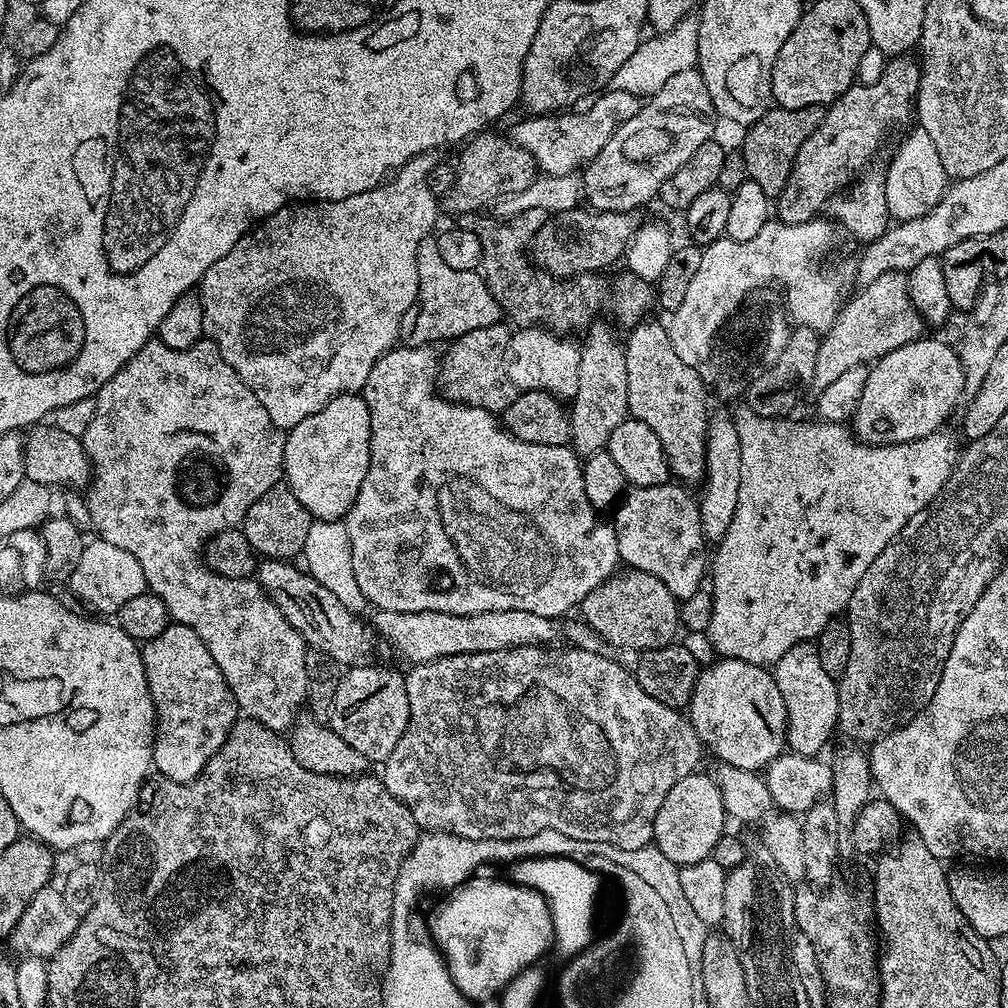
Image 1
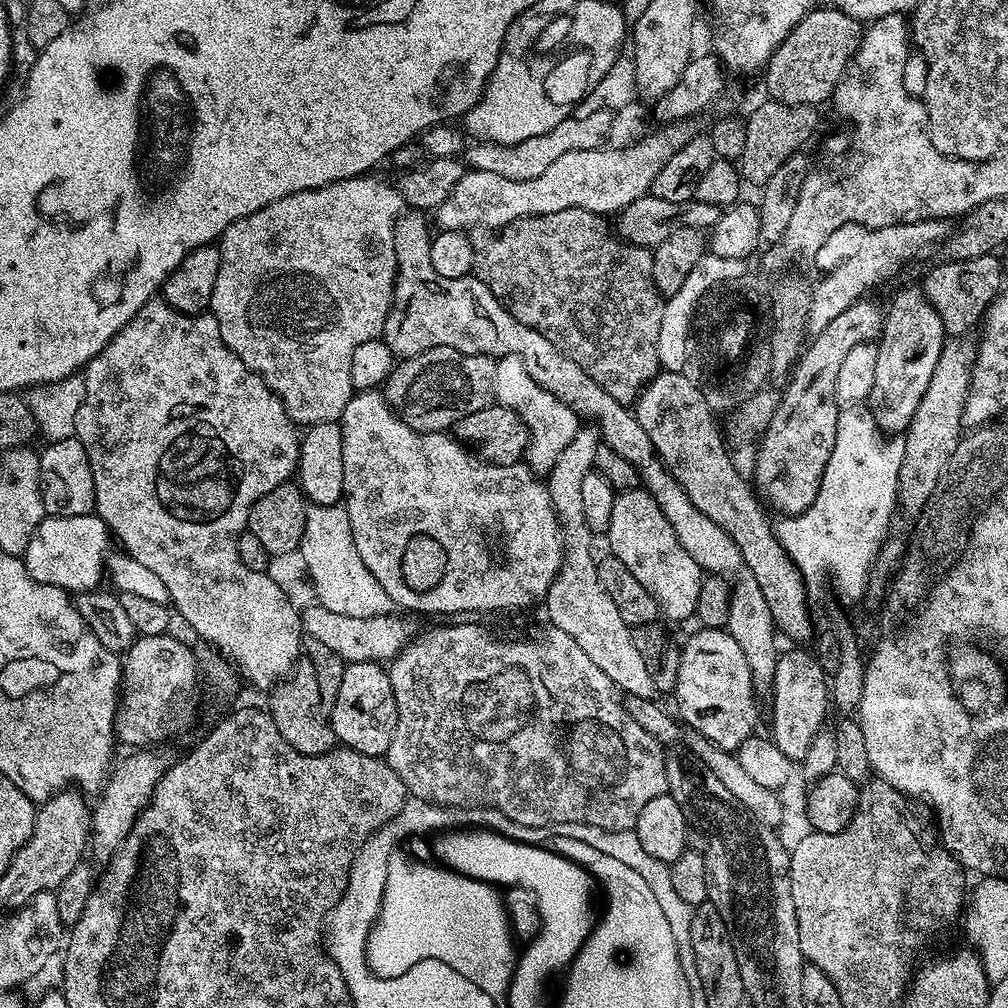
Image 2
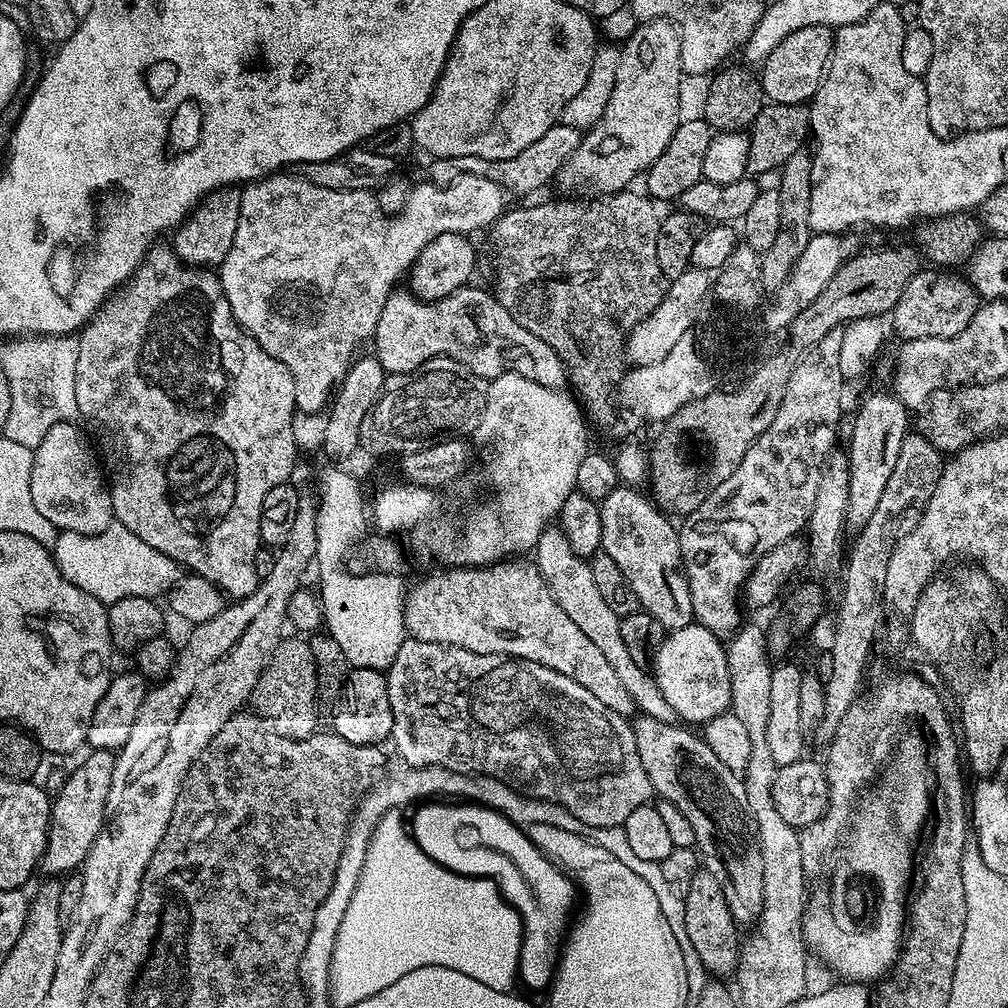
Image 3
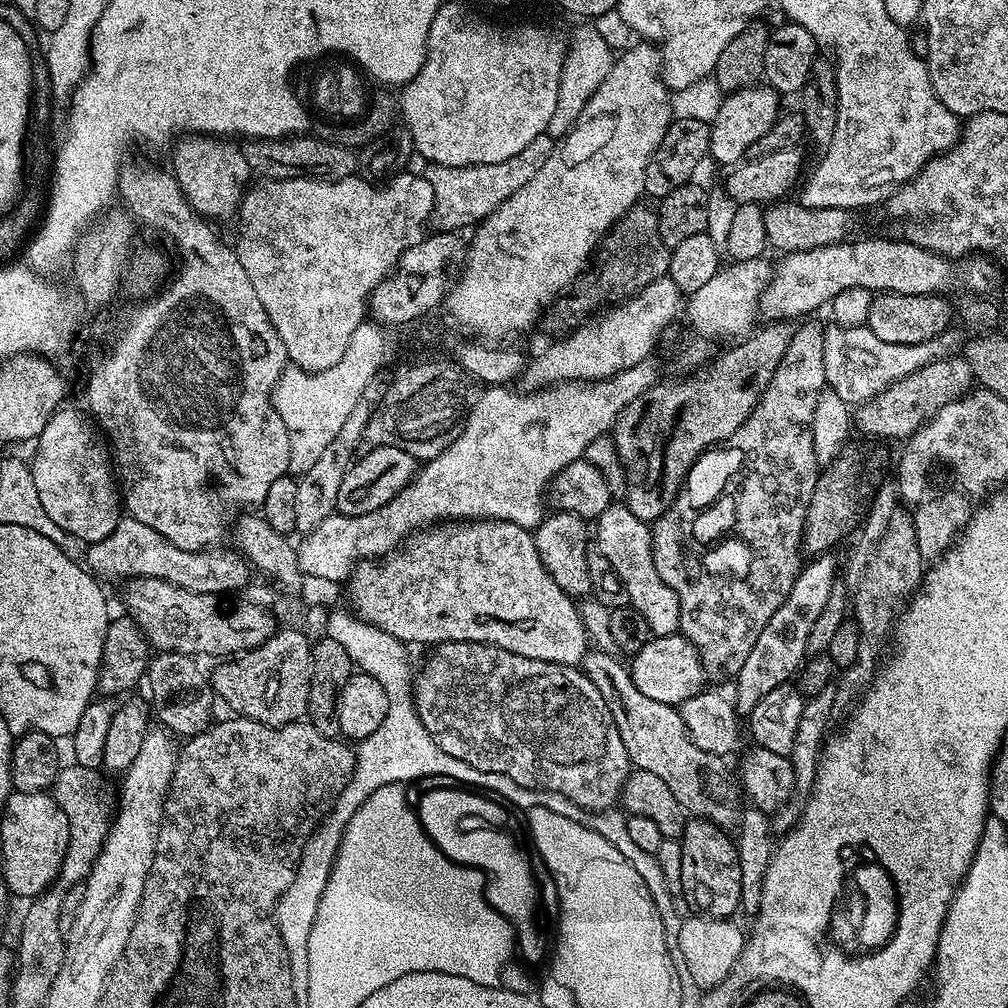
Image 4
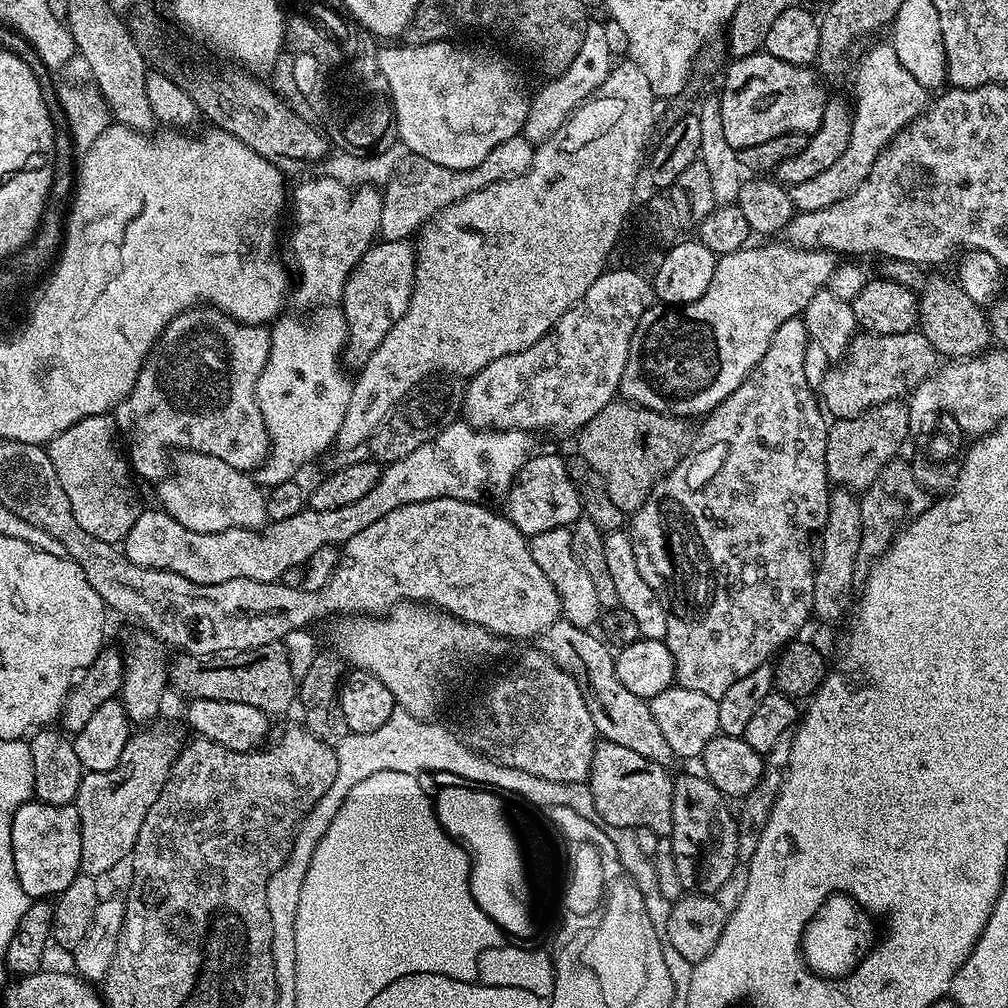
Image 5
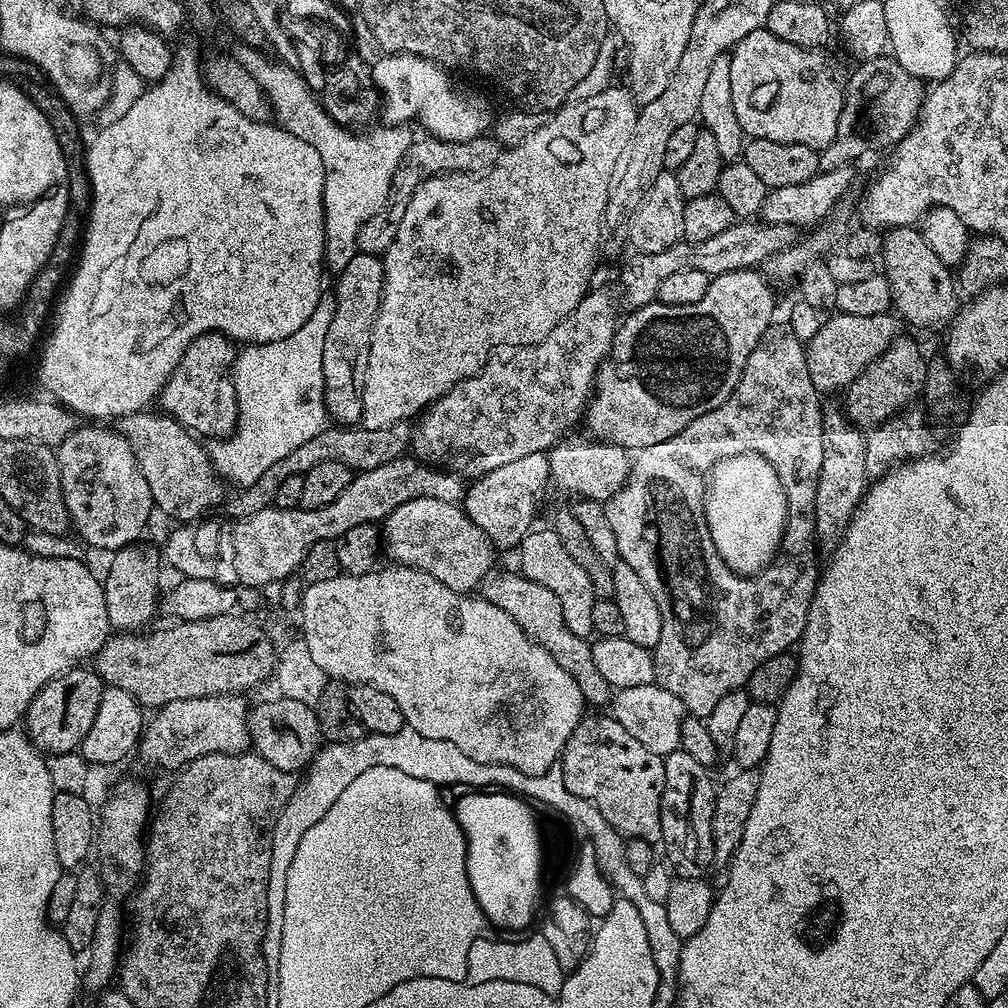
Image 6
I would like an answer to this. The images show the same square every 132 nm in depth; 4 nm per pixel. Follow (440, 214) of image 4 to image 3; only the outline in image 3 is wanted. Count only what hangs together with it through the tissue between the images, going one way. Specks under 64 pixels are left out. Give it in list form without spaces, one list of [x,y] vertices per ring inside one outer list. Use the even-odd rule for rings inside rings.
[[[556,123],[538,138],[538,142],[530,142],[522,154],[518,154],[509,160],[487,160],[486,158],[474,158],[473,156],[463,156],[462,158],[436,158],[432,163],[431,183],[448,184],[454,178],[465,176],[466,174],[478,174],[498,182],[509,193],[517,192],[518,195],[524,196],[527,192],[536,192],[539,188],[547,186],[551,180],[557,179],[560,167],[565,164],[578,150],[580,145],[581,129],[574,126]]]

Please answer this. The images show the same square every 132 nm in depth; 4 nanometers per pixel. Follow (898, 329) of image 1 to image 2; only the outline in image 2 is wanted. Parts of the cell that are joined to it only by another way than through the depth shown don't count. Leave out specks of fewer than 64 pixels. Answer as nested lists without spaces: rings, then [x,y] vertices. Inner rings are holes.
[[[861,298],[855,300],[850,306],[846,306],[846,310],[842,310],[838,318],[831,320],[826,330],[816,333],[807,341],[806,347],[801,351],[800,359],[796,362],[796,367],[792,369],[783,385],[785,388],[780,392],[780,401],[774,418],[759,439],[760,449],[754,452],[754,462],[762,462],[766,470],[762,474],[762,490],[759,495],[769,509],[777,508],[780,511],[778,513],[784,516],[796,516],[804,512],[818,494],[823,470],[834,448],[835,426],[841,409],[841,405],[836,403],[834,394],[834,378],[838,378],[838,366],[842,366],[846,353],[853,346],[879,341],[880,332],[884,328],[885,309],[881,305],[879,308],[874,301],[868,299],[872,298]]]

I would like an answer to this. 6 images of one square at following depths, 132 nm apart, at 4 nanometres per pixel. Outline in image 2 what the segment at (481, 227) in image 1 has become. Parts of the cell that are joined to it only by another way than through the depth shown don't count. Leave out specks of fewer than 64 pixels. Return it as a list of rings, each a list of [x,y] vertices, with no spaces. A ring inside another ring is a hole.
[[[571,208],[570,210],[558,210],[558,214],[527,216],[501,228],[476,226],[468,232],[470,246],[474,250],[472,267],[474,275],[487,286],[490,294],[494,294],[494,298],[498,298],[498,302],[507,312],[514,314],[514,318],[518,318],[518,322],[530,326],[530,330],[538,330],[538,334],[542,334],[542,338],[554,342],[554,346],[558,346],[558,350],[562,350],[562,354],[566,354],[566,358],[570,358],[570,362],[578,362],[578,366],[582,366],[582,370],[586,370],[586,374],[590,374],[590,378],[594,378],[594,382],[598,382],[598,386],[602,386],[602,390],[606,390],[606,394],[610,394],[610,398],[614,398],[614,402],[632,406],[635,405],[646,382],[661,371],[658,358],[658,330],[662,330],[665,297],[661,296],[659,290],[655,288],[654,278],[651,276],[653,249],[640,248],[636,244],[629,244],[628,241],[621,240],[619,235],[614,234],[613,229],[612,232],[608,229],[607,222],[609,221],[598,213]]]

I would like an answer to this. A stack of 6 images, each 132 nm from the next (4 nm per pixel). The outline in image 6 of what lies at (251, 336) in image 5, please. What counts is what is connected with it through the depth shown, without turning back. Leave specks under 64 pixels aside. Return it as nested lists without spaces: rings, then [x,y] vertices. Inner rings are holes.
[[[206,332],[194,338],[182,354],[178,366],[170,374],[158,395],[163,415],[171,416],[197,437],[223,438],[236,431],[236,391],[232,381],[232,364],[236,361],[237,345],[223,332]]]

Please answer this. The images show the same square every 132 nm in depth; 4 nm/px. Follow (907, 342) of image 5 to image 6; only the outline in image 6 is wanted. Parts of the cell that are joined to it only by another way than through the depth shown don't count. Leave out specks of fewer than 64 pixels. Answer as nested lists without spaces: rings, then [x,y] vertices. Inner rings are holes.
[[[891,311],[870,318],[858,318],[845,312],[829,315],[818,334],[806,344],[806,370],[810,370],[810,382],[814,382],[816,391],[821,394],[847,389],[875,360],[880,359],[901,332],[902,321]]]

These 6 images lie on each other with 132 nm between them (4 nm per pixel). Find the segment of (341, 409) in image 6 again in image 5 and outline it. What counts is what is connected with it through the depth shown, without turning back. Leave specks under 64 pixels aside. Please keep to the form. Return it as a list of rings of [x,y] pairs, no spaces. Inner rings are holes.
[[[381,239],[368,248],[364,257],[356,263],[355,270],[344,287],[344,297],[340,299],[339,307],[344,314],[344,321],[348,327],[348,338],[342,353],[342,360],[349,369],[360,369],[363,364],[378,350],[382,338],[406,314],[406,306],[410,306],[410,294],[412,293],[412,277],[416,274],[416,249],[408,240],[386,240]]]

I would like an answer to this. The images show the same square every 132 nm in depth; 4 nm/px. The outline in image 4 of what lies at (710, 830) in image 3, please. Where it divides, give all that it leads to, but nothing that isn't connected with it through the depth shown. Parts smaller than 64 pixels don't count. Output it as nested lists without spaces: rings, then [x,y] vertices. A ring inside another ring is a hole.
[[[590,650],[584,655],[582,671],[585,676],[590,678],[590,682],[594,682],[598,694],[602,694],[602,702],[612,715],[614,726],[622,738],[622,746],[626,746],[629,761],[637,769],[650,771],[655,777],[662,778],[689,817],[708,820],[725,830],[731,829],[731,824],[733,827],[737,823],[738,813],[741,811],[741,797],[738,795],[738,784],[733,773],[731,776],[727,766],[724,765],[727,764],[725,757],[715,756],[706,750],[698,750],[698,746],[694,746],[694,742],[682,722],[679,711],[671,704],[654,702],[654,698],[646,698],[646,694],[642,694],[642,690],[638,690],[638,686],[634,686],[631,671],[625,665],[623,668],[615,658],[617,659],[608,650]]]

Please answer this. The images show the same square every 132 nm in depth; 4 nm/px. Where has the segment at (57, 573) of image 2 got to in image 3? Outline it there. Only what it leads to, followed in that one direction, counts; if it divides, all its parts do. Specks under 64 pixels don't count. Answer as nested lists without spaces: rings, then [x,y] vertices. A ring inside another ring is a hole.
[[[115,522],[106,530],[89,536],[60,532],[50,551],[60,573],[74,582],[74,586],[86,590],[86,594],[98,598],[105,606],[122,598],[163,597],[182,576],[180,565],[152,546],[146,546],[138,534],[130,534],[126,526]]]

